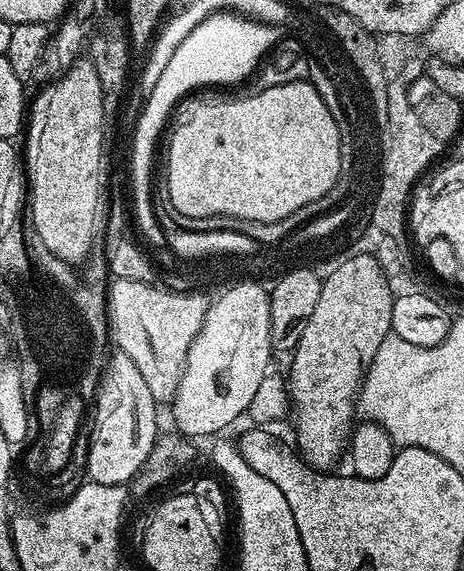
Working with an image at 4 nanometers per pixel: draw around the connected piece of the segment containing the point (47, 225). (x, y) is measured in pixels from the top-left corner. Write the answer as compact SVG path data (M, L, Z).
M82 59L74 60L72 64L68 66L68 69L65 70L62 76L58 76L56 79L50 80L49 81L51 82L50 85L47 86L46 89L43 90L42 93L39 94L38 97L34 99L34 101L32 98L31 108L28 110L27 113L27 133L29 129L29 138L27 138L25 141L25 149L23 145L23 162L24 162L24 169L27 174L27 205L29 209L30 207L33 208L33 212L31 212L31 218L34 223L35 230L39 231L39 236L41 239L43 239L43 243L46 244L47 251L53 253L54 258L57 258L58 260L66 263L66 265L74 266L74 267L80 266L82 262L84 262L86 258L88 258L89 254L93 252L95 248L95 242L93 242L93 240L95 240L97 236L98 238L102 236L102 233L104 232L104 226L106 226L108 223L110 202L111 202L110 195L108 196L107 194L104 193L105 191L105 124L107 124L107 118L104 113L104 107L103 107L103 89L102 87L100 87L99 77L96 74L95 67L93 66L92 62L89 59L83 59L83 61L81 60Z

